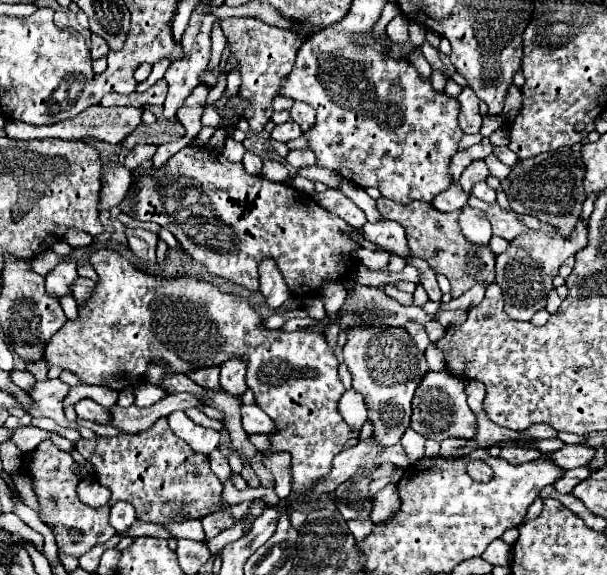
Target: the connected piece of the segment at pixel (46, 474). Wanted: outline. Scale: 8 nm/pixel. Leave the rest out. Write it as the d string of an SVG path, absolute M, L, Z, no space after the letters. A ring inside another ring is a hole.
M52 442L38 444L38 448L32 454L32 460L28 462L28 476L32 478L34 492L38 496L40 508L42 508L42 518L52 524L52 532L56 536L58 548L66 554L74 554L76 558L80 558L92 546L110 540L116 534L116 530L108 522L108 514L110 514L108 506L90 508L78 500L76 486L80 480L74 470L76 470L76 462L72 460L72 456L68 452L56 448ZM68 530L82 532L82 538L74 542L72 538L68 538Z

